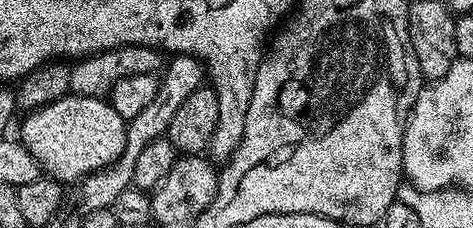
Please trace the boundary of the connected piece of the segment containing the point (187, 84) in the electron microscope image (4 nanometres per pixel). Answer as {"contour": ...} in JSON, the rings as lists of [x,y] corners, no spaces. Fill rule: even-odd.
{"contour":[[[176,54],[172,56],[165,65],[162,77],[160,78],[156,98],[153,102],[141,111],[140,115],[134,117],[127,123],[125,149],[120,157],[112,163],[110,169],[102,169],[96,173],[89,174],[82,181],[78,182],[77,189],[79,194],[76,195],[75,201],[79,205],[90,206],[91,197],[95,197],[93,202],[96,209],[110,209],[114,206],[117,195],[121,191],[132,188],[133,171],[136,170],[137,159],[140,158],[143,151],[149,143],[164,138],[169,127],[169,122],[173,119],[174,112],[181,107],[181,104],[193,93],[193,91],[202,86],[205,77],[205,70],[202,62],[196,60],[187,54]]]}

